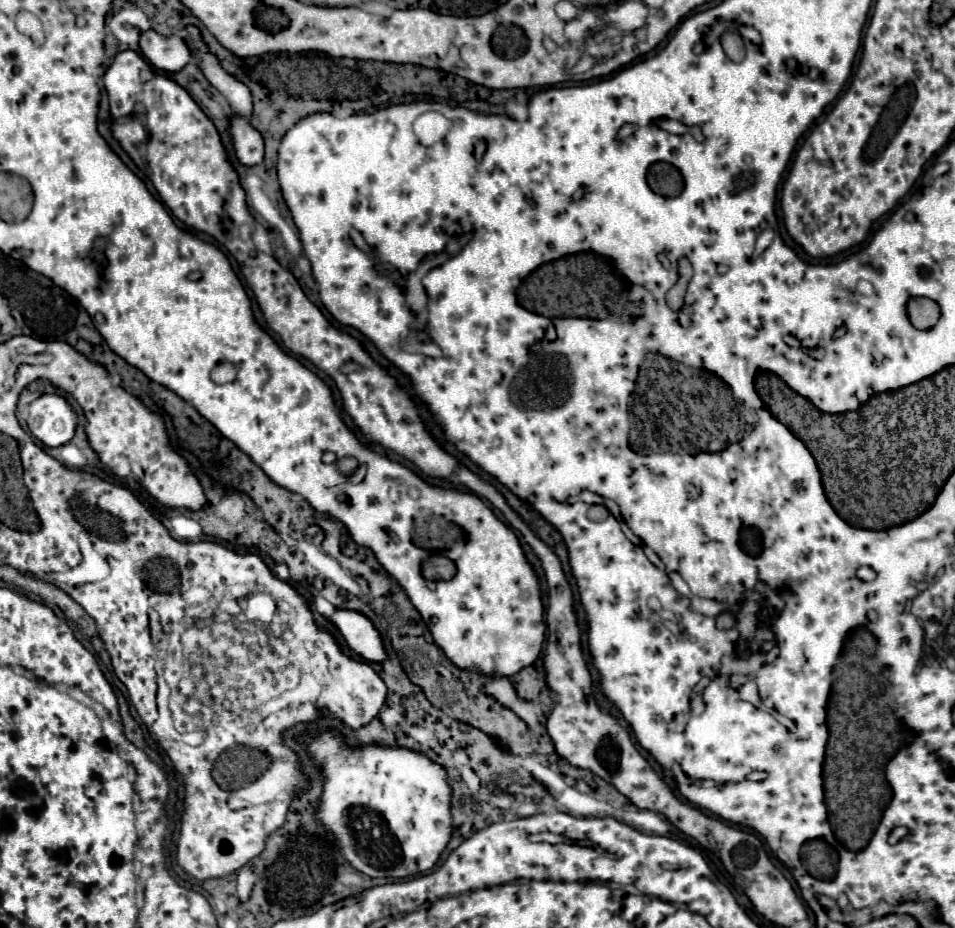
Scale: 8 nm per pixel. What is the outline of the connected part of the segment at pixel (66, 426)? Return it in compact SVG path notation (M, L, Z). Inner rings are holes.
M44 394L34 400L26 420L32 436L36 436L48 448L66 444L74 436L76 422L78 418L70 404L56 394Z

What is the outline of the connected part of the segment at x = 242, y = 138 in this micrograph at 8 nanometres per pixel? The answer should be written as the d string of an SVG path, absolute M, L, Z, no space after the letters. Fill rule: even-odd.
M230 124L228 128L234 154L240 164L256 166L264 158L264 138L252 124Z

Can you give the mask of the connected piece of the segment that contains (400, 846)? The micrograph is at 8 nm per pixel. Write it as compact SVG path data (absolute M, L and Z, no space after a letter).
M334 732L304 736L302 742L306 742L310 756L324 770L324 794L316 816L336 834L344 858L350 860L356 870L372 878L408 878L436 866L452 836L450 786L444 768L424 758L420 752L398 746L388 748L374 744L350 750L342 736Z

